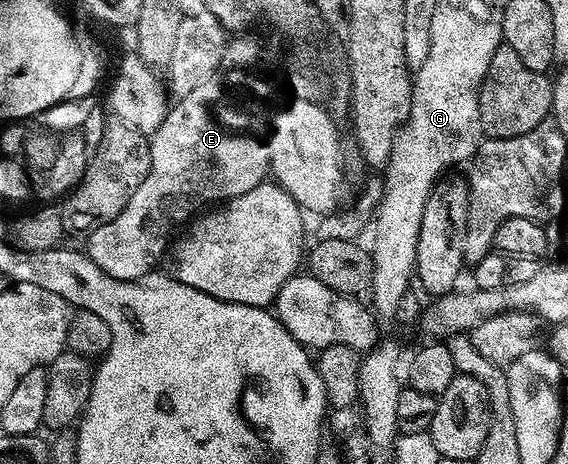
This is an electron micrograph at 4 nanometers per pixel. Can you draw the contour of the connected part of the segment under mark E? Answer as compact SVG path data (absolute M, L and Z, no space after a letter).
M251 35L232 36L215 73L197 87L193 87L189 95L178 98L168 108L161 127L149 137L149 175L141 179L141 187L133 191L133 199L125 203L125 211L121 211L117 219L86 234L85 252L93 259L93 263L97 263L97 267L101 267L101 271L105 271L105 275L128 281L152 272L158 266L155 264L168 252L169 242L176 232L174 229L179 224L182 226L190 222L200 211L216 203L231 201L237 195L245 195L245 191L253 191L253 187L268 180L271 172L269 113L263 110L263 100L270 95L271 85L255 70L263 57L262 51L259 50L259 41L255 37L247 36Z

